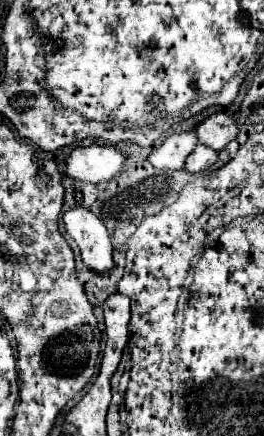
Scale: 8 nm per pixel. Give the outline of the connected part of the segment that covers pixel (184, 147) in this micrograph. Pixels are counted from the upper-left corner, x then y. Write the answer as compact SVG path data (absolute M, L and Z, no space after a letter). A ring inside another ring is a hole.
M193 132L171 134L163 140L159 148L155 148L149 154L147 160L159 170L181 170L185 158L191 154L195 146L197 146L197 136Z

